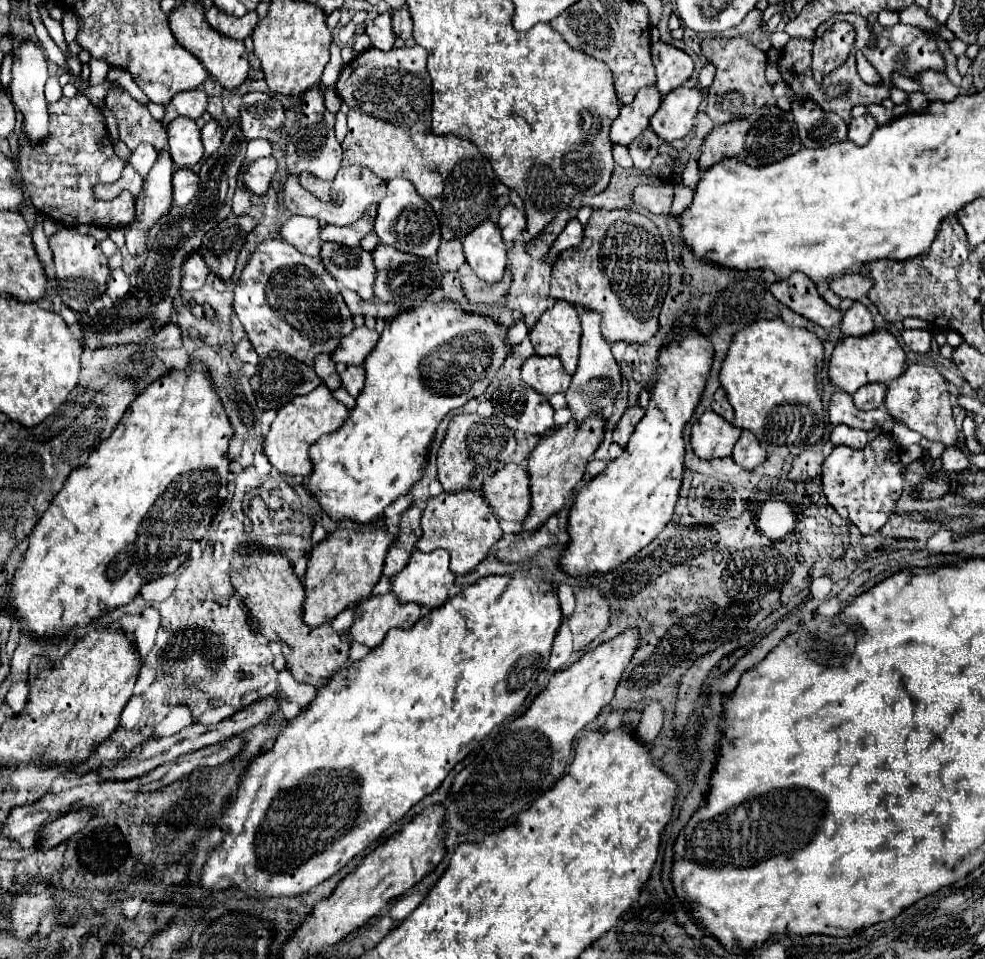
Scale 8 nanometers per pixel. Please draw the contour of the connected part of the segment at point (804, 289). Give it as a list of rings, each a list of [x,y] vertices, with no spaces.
[[[794,273],[784,281],[772,283],[770,291],[780,303],[824,329],[830,329],[842,321],[842,311],[830,307],[816,291],[816,285],[802,273]]]

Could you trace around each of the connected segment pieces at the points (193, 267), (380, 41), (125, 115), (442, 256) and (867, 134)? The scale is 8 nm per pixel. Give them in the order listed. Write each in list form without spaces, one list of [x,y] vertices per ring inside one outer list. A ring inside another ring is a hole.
[[[190,255],[188,263],[186,263],[186,275],[182,277],[182,289],[184,291],[198,291],[206,285],[206,279],[210,275],[210,269],[206,265],[206,261],[202,259],[202,255]]]
[[[382,13],[376,19],[366,23],[366,33],[372,39],[372,47],[382,51],[390,51],[394,47],[394,31],[392,31],[392,13]]]
[[[110,89],[104,101],[116,115],[120,139],[128,145],[128,149],[134,151],[142,141],[150,143],[156,151],[166,149],[166,125],[162,121],[156,121],[150,115],[148,107],[136,101],[126,89]]]
[[[460,239],[442,241],[438,247],[438,265],[444,271],[458,271],[466,263]]]
[[[866,113],[862,117],[856,117],[848,123],[848,139],[858,143],[858,145],[864,145],[864,143],[870,141],[876,127],[878,127],[876,119],[870,113]]]

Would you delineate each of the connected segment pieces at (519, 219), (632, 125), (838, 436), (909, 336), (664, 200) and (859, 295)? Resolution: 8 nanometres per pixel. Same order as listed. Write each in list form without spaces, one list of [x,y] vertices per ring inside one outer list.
[[[508,203],[502,211],[500,211],[500,219],[498,219],[498,227],[502,231],[502,239],[506,241],[514,241],[514,237],[518,237],[524,229],[526,229],[526,211],[518,209],[516,205]]]
[[[644,87],[638,91],[630,105],[620,109],[620,115],[612,123],[610,139],[612,143],[630,145],[650,123],[650,117],[658,111],[662,103],[662,95],[658,95],[656,87]]]
[[[836,425],[830,433],[828,443],[862,449],[866,443],[870,443],[870,439],[874,439],[880,433],[882,431],[862,431],[862,429],[854,429],[854,427],[846,427],[846,425]]]
[[[904,329],[902,339],[914,353],[928,353],[932,347],[932,333],[928,329]]]
[[[674,183],[650,187],[650,185],[638,185],[634,189],[634,201],[642,207],[646,207],[650,213],[656,215],[668,215],[670,205],[674,201]]]
[[[844,273],[842,277],[836,277],[830,281],[830,289],[838,295],[838,297],[848,297],[852,301],[860,301],[868,295],[870,287],[874,279],[862,275],[862,273]]]

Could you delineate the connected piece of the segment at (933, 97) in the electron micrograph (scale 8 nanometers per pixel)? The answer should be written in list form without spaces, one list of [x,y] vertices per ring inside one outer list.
[[[928,69],[928,71],[922,71],[922,75],[920,73],[914,75],[912,79],[922,85],[928,101],[952,101],[958,97],[958,87],[952,85],[948,77],[940,71]]]

